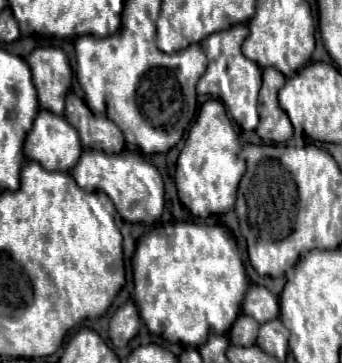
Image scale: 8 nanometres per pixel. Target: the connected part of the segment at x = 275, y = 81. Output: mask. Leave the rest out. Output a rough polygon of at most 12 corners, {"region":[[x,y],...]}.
{"region":[[264,68],[260,88],[260,124],[264,142],[286,142],[292,124],[278,106],[284,74]]}

